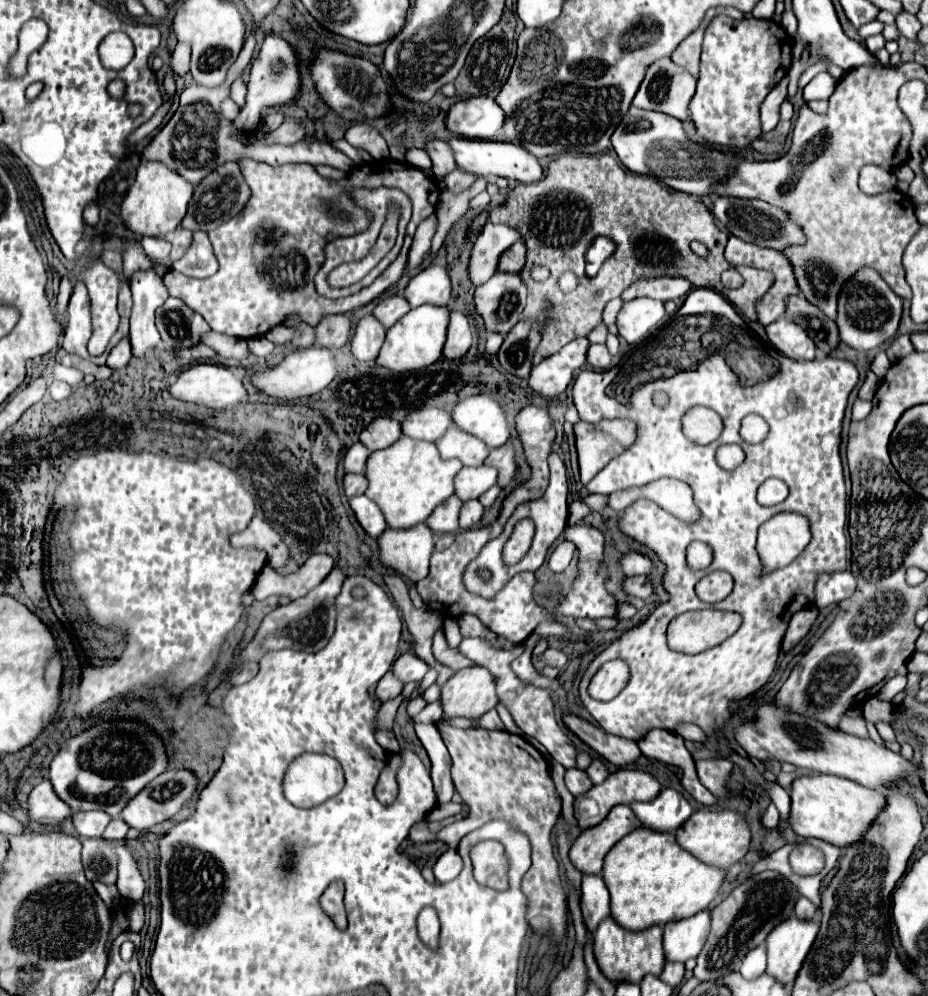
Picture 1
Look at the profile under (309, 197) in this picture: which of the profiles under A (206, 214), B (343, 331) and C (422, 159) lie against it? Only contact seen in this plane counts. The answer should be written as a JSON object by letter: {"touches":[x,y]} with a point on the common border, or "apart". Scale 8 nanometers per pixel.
{"A":{"touches":[247,200]},"B":{"touches":[334,314]},"C":{"touches":[412,165]}}

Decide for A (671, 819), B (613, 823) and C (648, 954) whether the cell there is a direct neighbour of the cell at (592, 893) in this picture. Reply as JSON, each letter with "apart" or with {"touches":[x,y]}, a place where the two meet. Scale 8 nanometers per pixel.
{"A":"apart","B":{"touches":[592,873]},"C":{"touches":[601,920]}}

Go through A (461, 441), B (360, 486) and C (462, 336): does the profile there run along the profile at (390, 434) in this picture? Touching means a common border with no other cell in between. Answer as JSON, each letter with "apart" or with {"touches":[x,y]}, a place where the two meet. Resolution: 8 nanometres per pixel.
{"A":"apart","B":"apart","C":"apart"}

